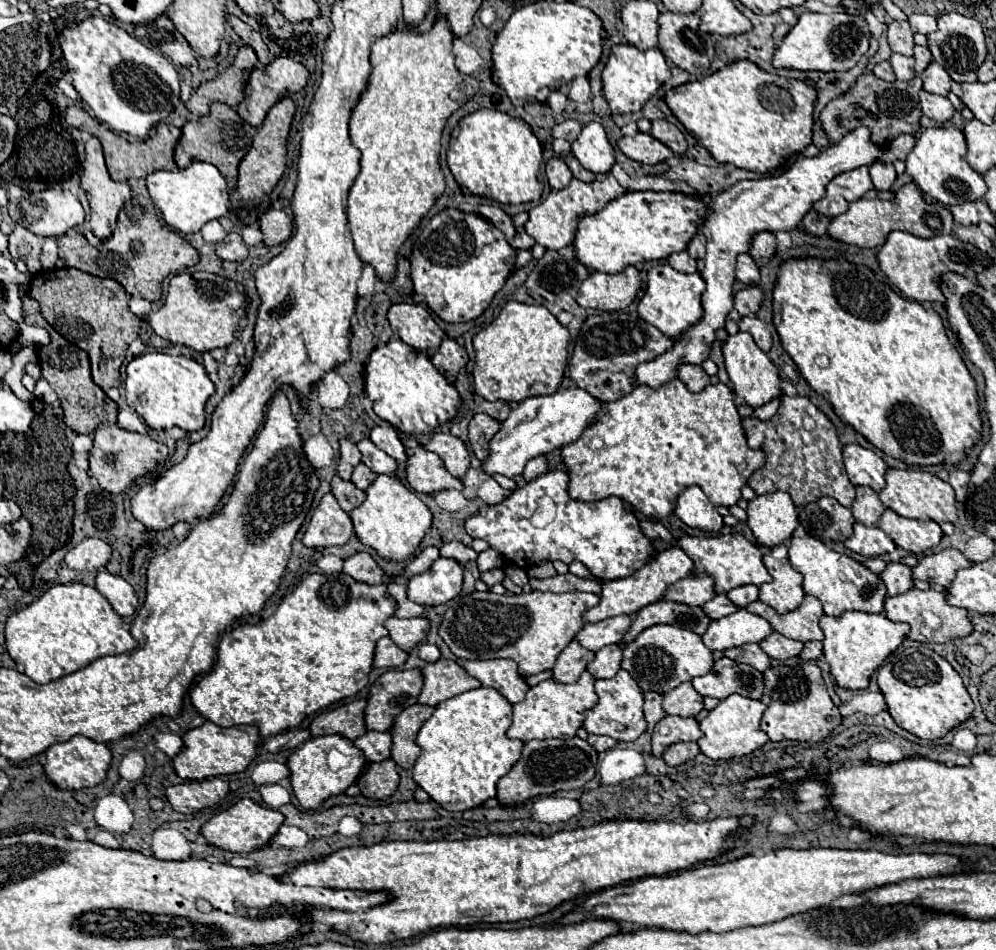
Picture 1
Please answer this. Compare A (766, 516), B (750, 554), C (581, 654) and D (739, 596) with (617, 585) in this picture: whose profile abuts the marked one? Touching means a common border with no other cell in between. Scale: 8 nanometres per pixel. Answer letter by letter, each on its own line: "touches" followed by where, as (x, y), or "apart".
A: apart
B: touches (687, 555)
C: apart
D: apart

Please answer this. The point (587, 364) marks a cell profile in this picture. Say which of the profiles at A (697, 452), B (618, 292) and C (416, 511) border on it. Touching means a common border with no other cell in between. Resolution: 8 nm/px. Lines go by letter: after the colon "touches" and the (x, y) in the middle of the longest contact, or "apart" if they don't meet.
A: touches (621, 397)
B: touches (613, 310)
C: apart

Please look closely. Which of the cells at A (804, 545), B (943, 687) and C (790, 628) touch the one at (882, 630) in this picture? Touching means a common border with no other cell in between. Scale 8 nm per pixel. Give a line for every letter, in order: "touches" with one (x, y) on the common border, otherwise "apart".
A: touches (853, 610)
B: touches (885, 659)
C: touches (821, 628)

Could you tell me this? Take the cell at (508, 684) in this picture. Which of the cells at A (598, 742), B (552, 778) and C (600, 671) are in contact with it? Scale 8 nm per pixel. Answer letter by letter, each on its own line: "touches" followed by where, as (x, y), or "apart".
A: apart
B: apart
C: apart

